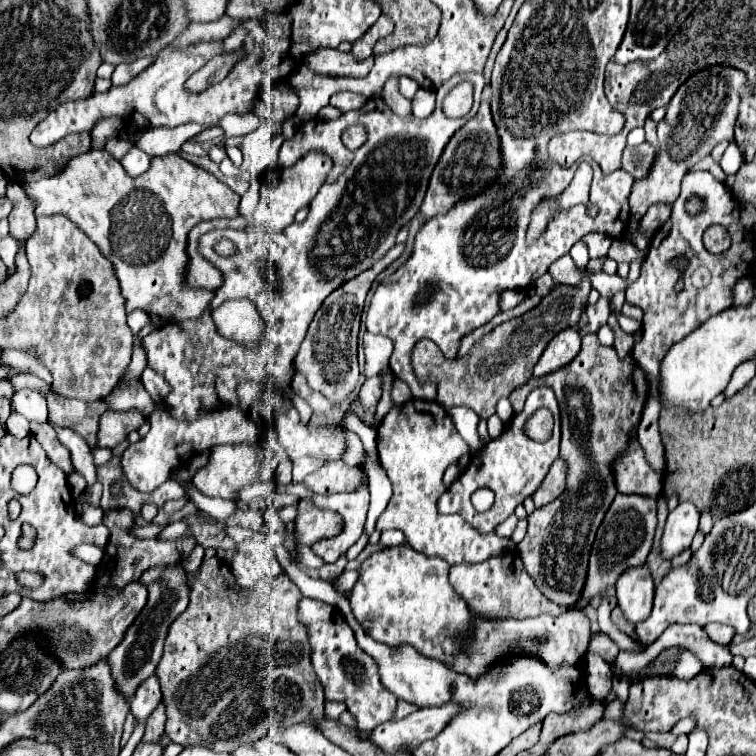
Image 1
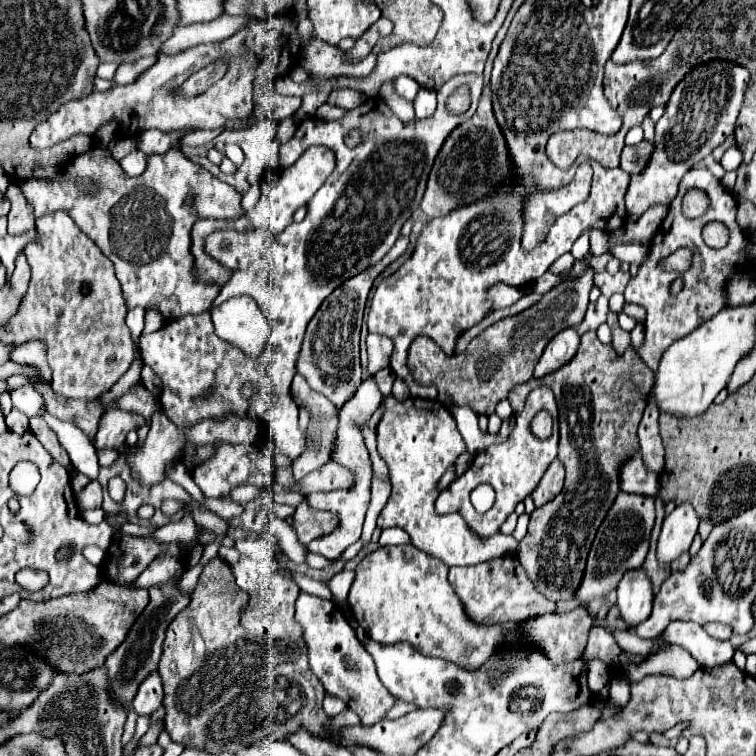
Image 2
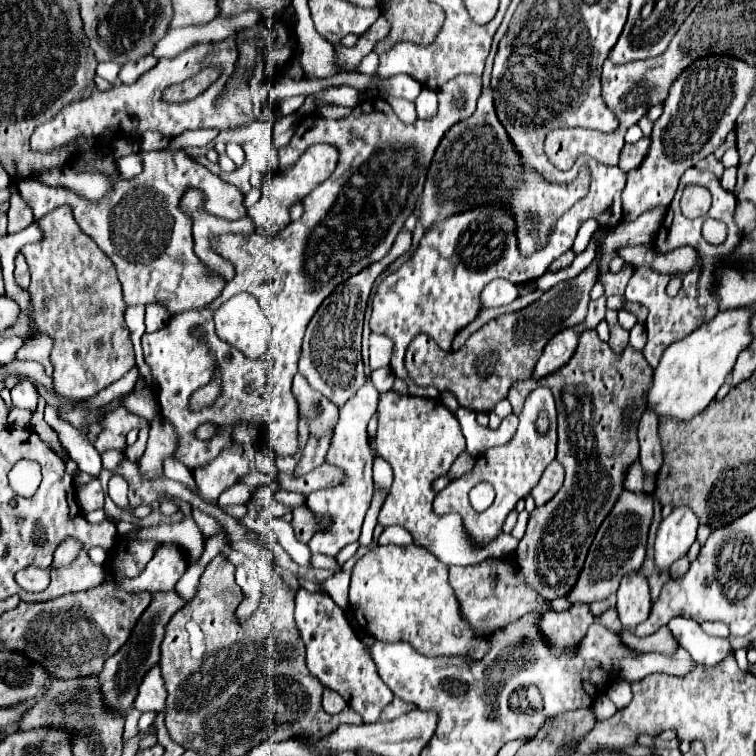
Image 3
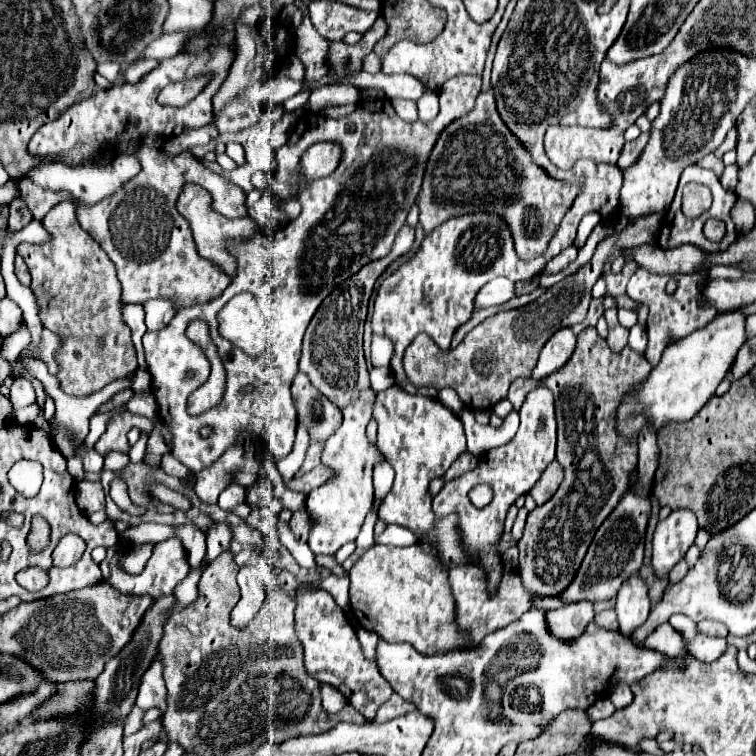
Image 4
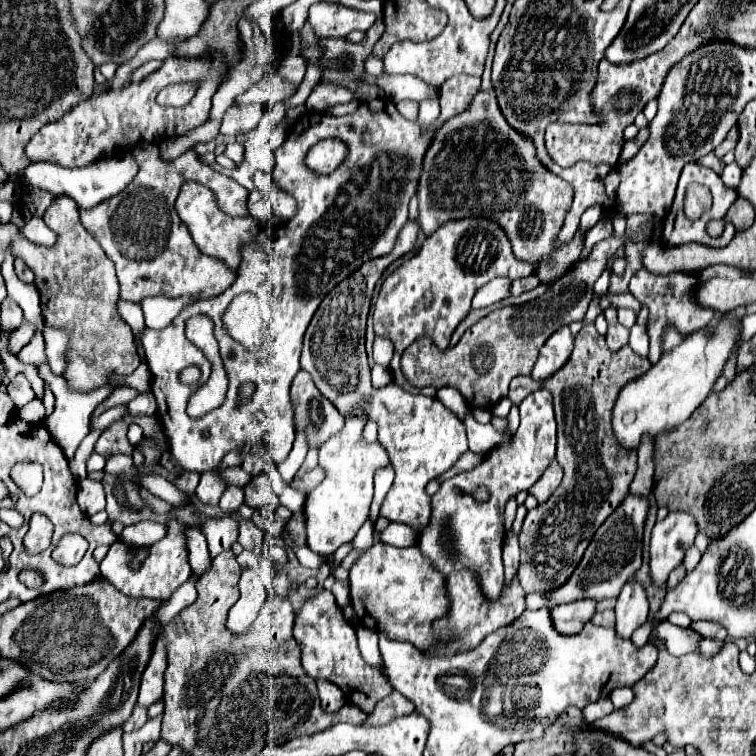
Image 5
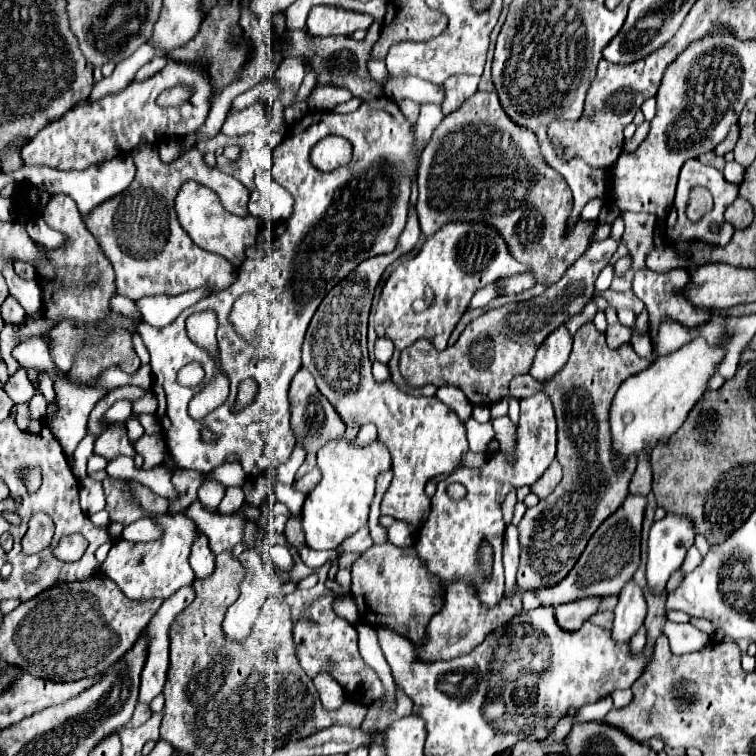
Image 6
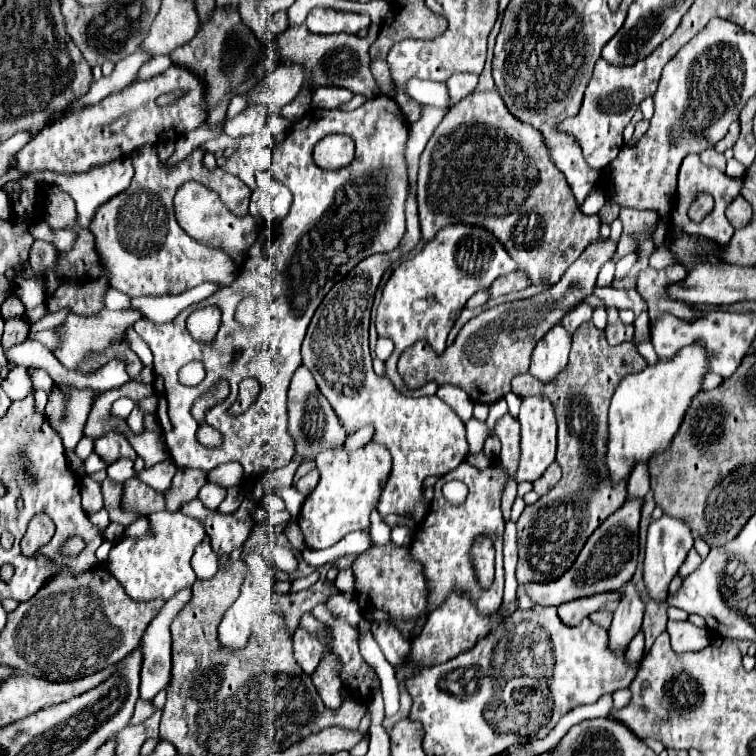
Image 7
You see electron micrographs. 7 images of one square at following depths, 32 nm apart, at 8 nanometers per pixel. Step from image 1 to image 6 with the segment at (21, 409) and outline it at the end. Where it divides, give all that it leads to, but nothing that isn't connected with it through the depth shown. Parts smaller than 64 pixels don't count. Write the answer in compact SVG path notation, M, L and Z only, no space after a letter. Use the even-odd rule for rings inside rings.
M18 370L14 376L10 376L10 380L6 382L4 390L14 400L14 404L24 404L34 396L34 386L30 384L30 380L28 380L24 370Z

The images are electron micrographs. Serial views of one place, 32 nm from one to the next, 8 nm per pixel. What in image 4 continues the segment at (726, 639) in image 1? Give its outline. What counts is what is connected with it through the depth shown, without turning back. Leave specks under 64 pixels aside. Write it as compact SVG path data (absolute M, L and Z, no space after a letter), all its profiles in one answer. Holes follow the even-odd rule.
M704 620L698 624L698 628L706 634L706 636L722 636L726 638L728 636L728 628L720 622L712 622L712 620Z

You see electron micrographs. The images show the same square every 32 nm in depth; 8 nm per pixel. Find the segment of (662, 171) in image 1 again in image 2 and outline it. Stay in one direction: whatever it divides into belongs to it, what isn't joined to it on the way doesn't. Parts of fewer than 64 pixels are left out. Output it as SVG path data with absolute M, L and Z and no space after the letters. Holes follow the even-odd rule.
M710 62L698 66L688 74L672 92L664 116L656 122L656 148L640 176L632 176L626 192L628 222L636 222L650 206L670 204L676 194L682 176L706 158L718 144L734 134L734 124L744 100L750 72L730 62Z

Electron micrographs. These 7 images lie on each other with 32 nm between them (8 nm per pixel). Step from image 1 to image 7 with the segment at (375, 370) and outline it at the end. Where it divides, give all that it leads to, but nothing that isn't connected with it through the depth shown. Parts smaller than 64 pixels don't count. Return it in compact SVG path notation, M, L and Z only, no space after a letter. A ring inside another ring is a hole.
M378 338L378 342L376 342L376 356L382 362L386 362L390 358L392 350L394 350L394 346L392 346L392 340L390 338Z

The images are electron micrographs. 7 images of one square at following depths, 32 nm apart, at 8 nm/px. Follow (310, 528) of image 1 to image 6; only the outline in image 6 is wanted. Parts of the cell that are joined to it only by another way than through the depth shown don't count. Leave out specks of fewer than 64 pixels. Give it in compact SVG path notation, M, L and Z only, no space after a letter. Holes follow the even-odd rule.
M300 514L298 516L290 516L284 534L286 534L290 546L294 546L294 548L304 546L304 530L302 530L302 516Z

